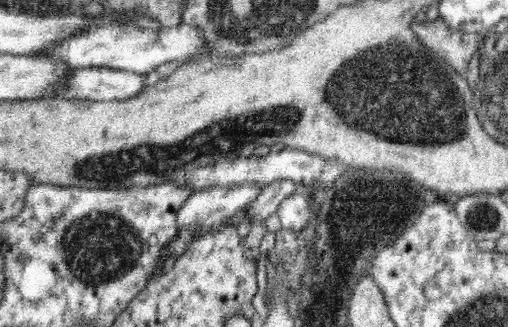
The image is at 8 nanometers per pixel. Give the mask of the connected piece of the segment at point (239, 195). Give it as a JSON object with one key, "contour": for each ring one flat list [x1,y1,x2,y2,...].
{"contour":[[254,183,245,185,213,185,205,191,194,191,177,214,177,229,199,227,203,233,214,227,223,227,225,221,239,209,249,206,263,187]]}

